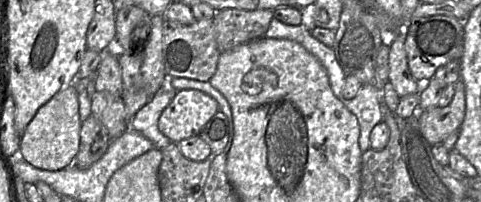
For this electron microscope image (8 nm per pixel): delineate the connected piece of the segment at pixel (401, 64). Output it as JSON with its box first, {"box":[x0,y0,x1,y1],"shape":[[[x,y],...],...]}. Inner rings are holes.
{"box":[387,33,429,98],"shape":[[[404,33],[390,36],[387,41],[390,49],[388,81],[393,85],[400,98],[411,94],[419,94],[428,86],[429,81],[417,81],[410,73]]]}

